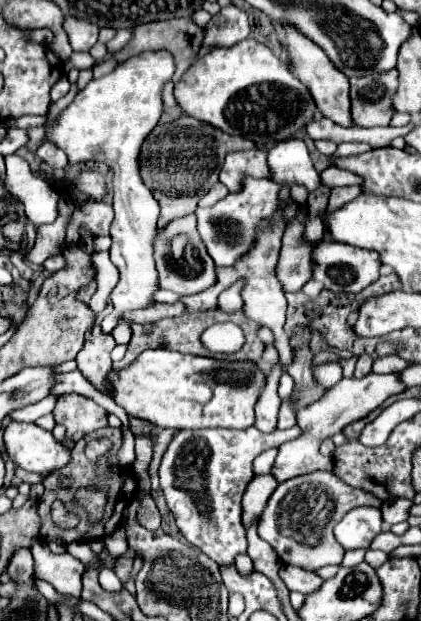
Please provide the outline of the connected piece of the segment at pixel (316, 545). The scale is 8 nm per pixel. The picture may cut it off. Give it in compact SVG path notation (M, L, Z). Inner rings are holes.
M327 470L297 476L279 484L269 496L261 514L259 536L273 546L283 564L313 570L313 558L329 558L331 532L335 524L355 506L381 506L381 500L361 488L347 486Z

